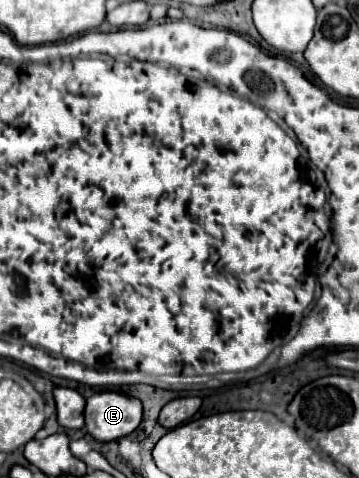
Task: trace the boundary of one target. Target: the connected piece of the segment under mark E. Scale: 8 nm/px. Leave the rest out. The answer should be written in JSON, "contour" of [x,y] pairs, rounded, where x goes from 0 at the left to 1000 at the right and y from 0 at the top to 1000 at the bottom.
{"contour":[[[270,818],[242,835],[237,893],[270,923],[326,923],[393,885],[393,839],[326,818]]]}

